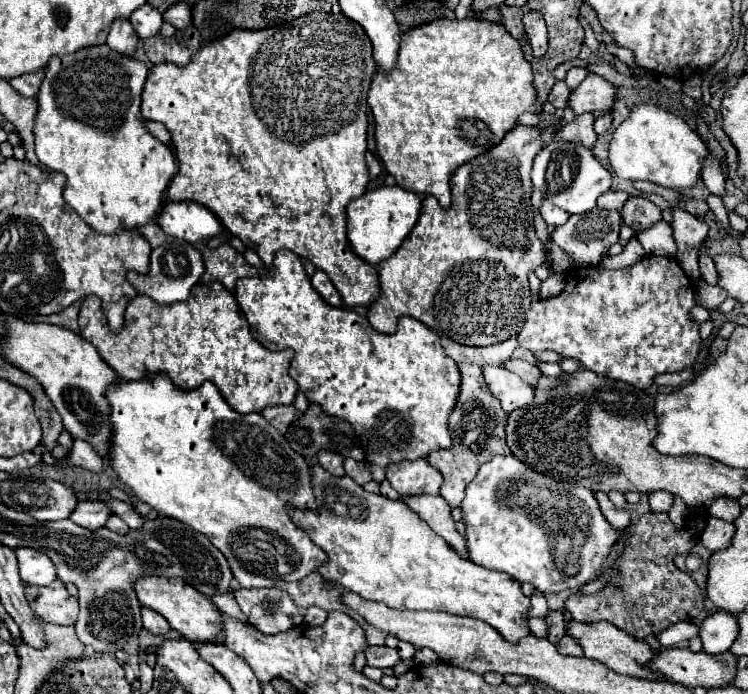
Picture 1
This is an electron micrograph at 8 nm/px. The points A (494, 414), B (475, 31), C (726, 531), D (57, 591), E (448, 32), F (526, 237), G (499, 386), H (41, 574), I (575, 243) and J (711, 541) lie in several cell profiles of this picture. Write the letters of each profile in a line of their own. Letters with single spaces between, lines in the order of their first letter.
A
B E
C J
D
F
G
H
I

